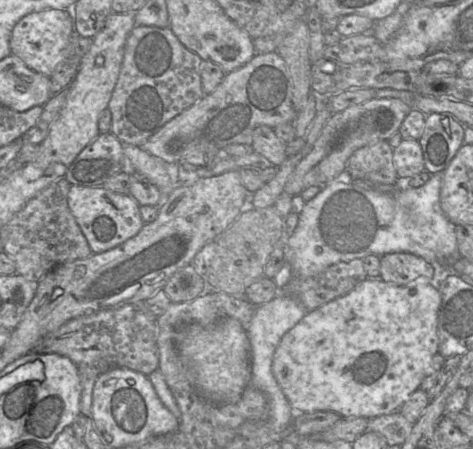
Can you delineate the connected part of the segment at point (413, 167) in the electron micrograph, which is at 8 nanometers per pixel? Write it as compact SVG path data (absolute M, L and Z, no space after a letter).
M403 139L393 149L393 163L400 182L405 182L423 172L425 165L418 140Z

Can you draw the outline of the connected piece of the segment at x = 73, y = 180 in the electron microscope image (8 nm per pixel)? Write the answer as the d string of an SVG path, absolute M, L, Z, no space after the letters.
M108 132L98 134L78 154L64 178L71 185L103 187L110 177L131 171L123 151L123 142L112 132Z

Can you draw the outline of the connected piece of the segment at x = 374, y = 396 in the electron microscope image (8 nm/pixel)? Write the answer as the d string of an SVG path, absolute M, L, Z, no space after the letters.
M367 278L347 294L340 296L306 315L290 329L280 340L272 359L273 375L282 389L294 412L332 411L342 418L367 418L391 414L397 411L408 397L417 389L425 378L433 356L438 353L439 337L437 333L438 312L441 305L441 294L436 282L419 278L407 285L396 285L381 278Z

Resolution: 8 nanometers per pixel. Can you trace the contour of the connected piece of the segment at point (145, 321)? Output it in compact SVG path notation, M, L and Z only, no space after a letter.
M138 301L73 318L45 335L32 352L59 354L76 365L81 384L80 414L90 418L93 389L99 376L117 368L127 368L148 376L159 368L157 338L157 317L145 301Z

